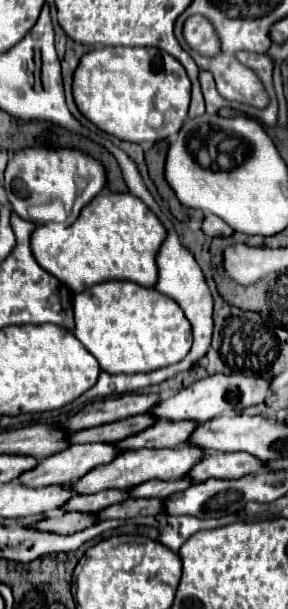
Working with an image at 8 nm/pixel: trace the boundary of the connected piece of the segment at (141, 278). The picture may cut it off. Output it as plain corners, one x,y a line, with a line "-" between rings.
102,191
96,195
80,217
66,229
54,223
38,225
32,233
30,247
34,259
50,275
68,285
74,293
110,279
134,281
142,287
154,287
158,281
156,253
166,239
166,229
158,217
132,193

